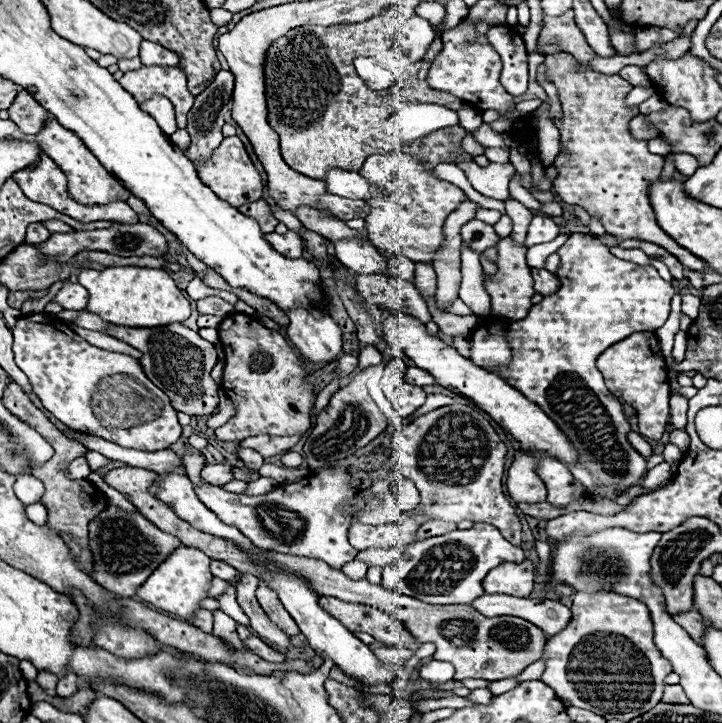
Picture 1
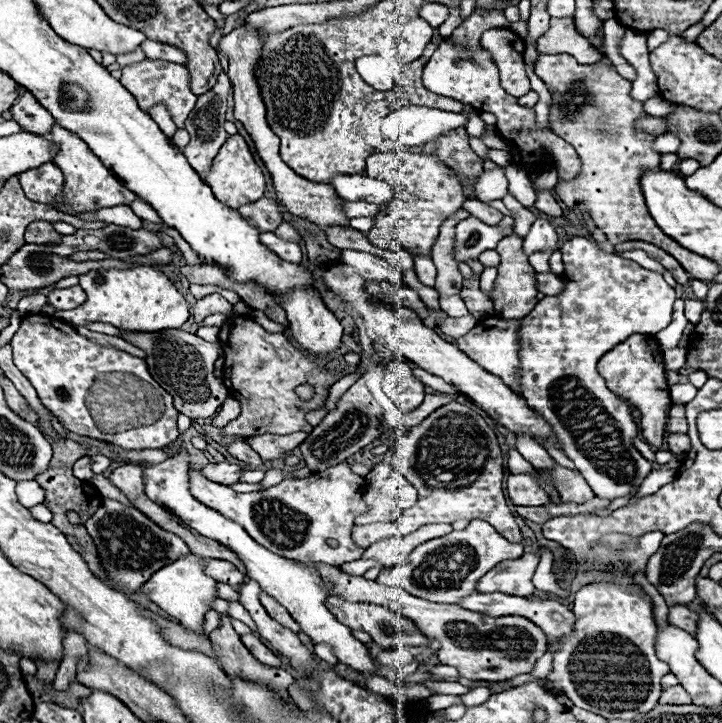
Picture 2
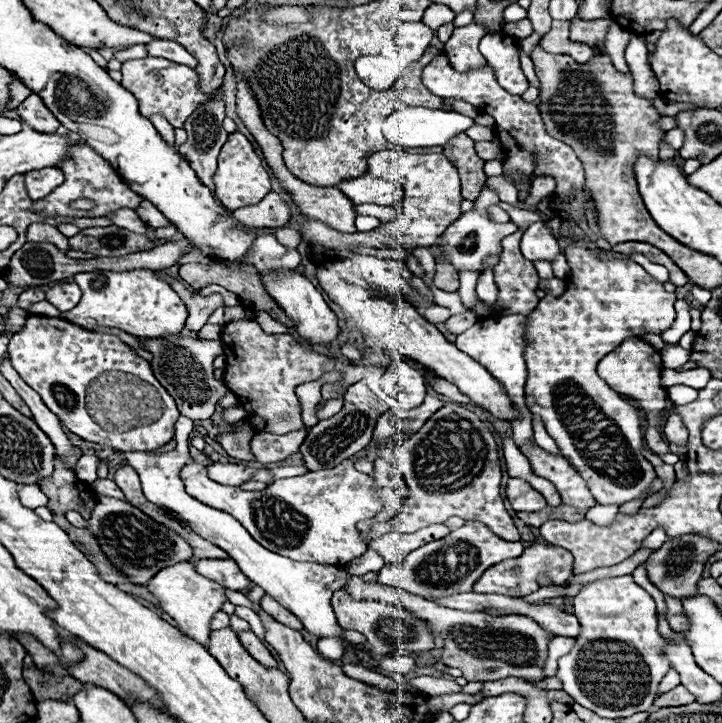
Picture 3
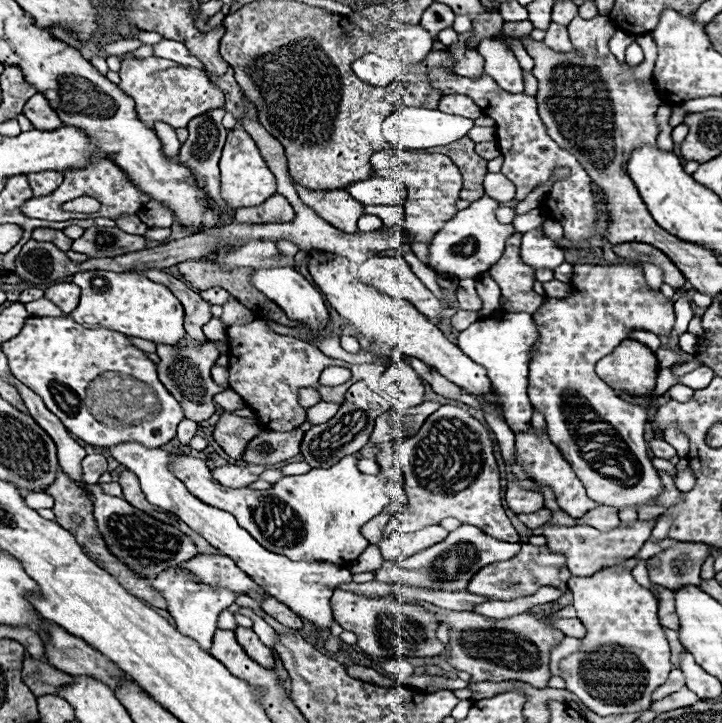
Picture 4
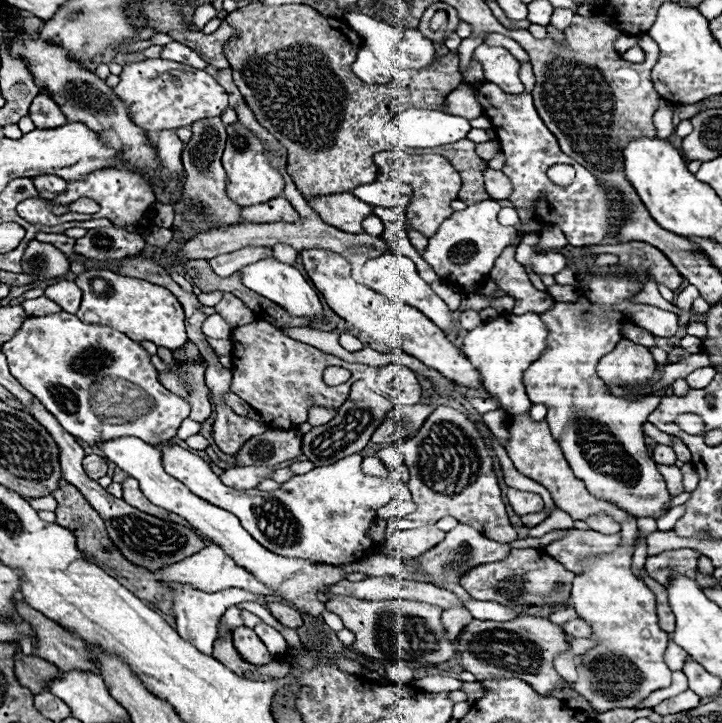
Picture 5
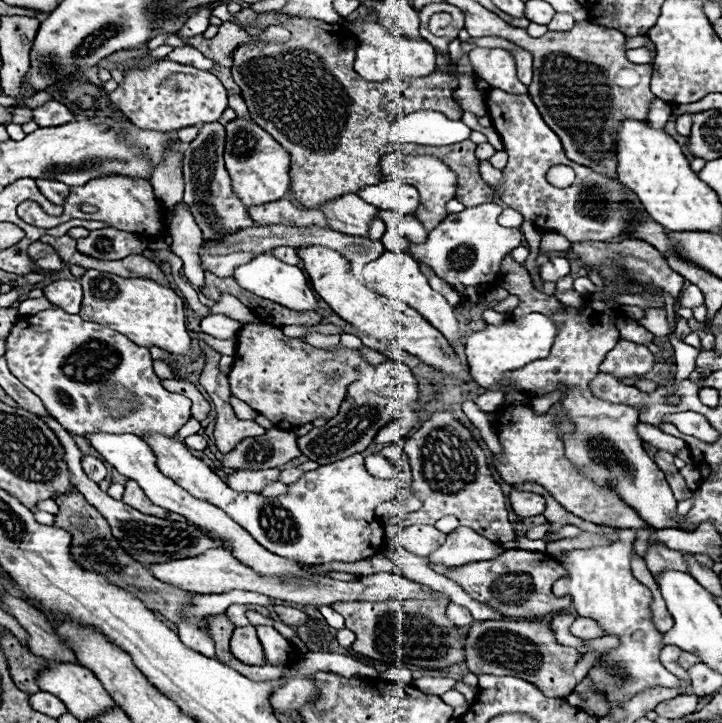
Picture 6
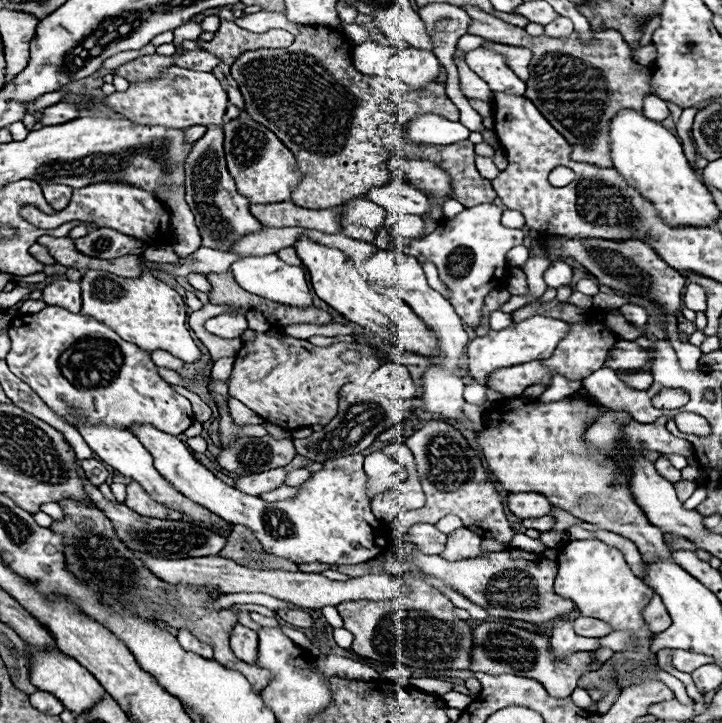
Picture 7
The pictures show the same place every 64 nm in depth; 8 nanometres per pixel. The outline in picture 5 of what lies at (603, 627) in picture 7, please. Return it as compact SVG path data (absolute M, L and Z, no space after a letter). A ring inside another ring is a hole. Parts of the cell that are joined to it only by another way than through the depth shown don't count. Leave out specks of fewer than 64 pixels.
M576 618L576 620L570 620L564 624L564 632L572 638L590 638L592 628L582 618Z

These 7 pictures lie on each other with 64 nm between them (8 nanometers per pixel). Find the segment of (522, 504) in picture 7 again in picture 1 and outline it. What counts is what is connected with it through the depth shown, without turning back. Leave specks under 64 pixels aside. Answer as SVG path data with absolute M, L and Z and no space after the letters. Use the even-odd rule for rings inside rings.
M518 454L508 470L508 494L514 502L544 502L546 486L542 478L536 474L538 460L526 454Z

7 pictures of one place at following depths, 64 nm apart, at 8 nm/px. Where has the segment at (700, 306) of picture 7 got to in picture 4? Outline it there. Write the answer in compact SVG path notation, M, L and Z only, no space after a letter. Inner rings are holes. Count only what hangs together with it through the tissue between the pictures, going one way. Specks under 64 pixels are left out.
M688 290L674 306L676 306L676 324L670 336L682 336L688 330L688 322L692 320L692 310L690 310L690 296L694 296L696 290Z

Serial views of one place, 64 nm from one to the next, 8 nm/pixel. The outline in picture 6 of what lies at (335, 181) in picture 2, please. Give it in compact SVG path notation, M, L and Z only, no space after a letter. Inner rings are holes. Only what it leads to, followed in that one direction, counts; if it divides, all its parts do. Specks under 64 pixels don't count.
M384 180L362 188L358 196L380 210L394 210L402 214L412 214L418 206L418 192L410 184L398 180Z

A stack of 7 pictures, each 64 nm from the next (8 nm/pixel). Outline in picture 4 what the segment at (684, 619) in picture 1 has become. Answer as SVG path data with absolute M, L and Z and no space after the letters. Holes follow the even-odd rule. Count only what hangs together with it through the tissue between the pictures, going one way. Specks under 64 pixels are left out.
M656 586L656 590L658 590L658 600L660 600L660 606L658 606L660 624L666 626L666 628L672 628L672 630L678 630L680 628L680 618L676 614L674 594L670 590L664 590L662 586Z

